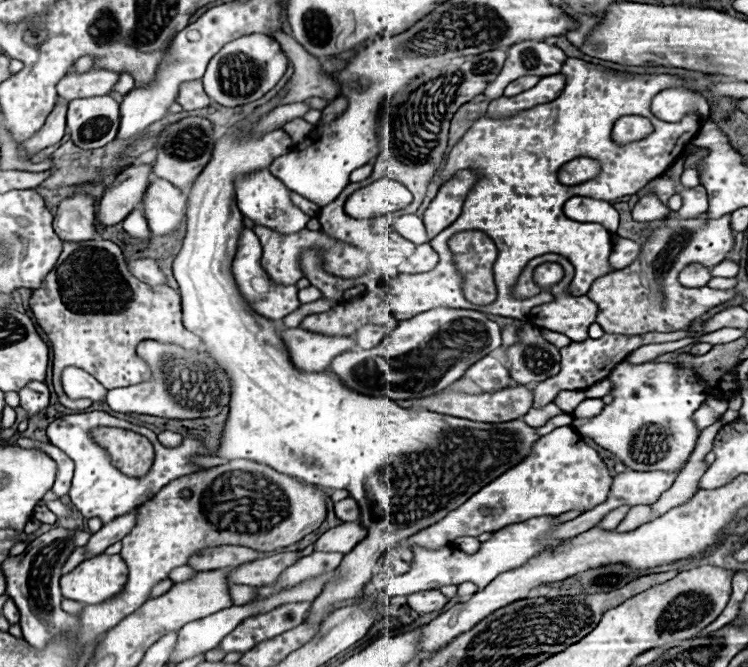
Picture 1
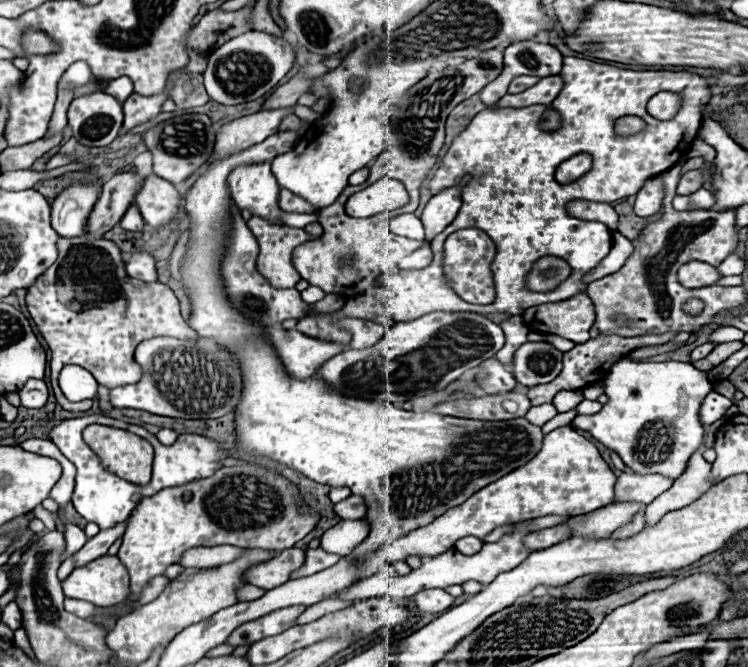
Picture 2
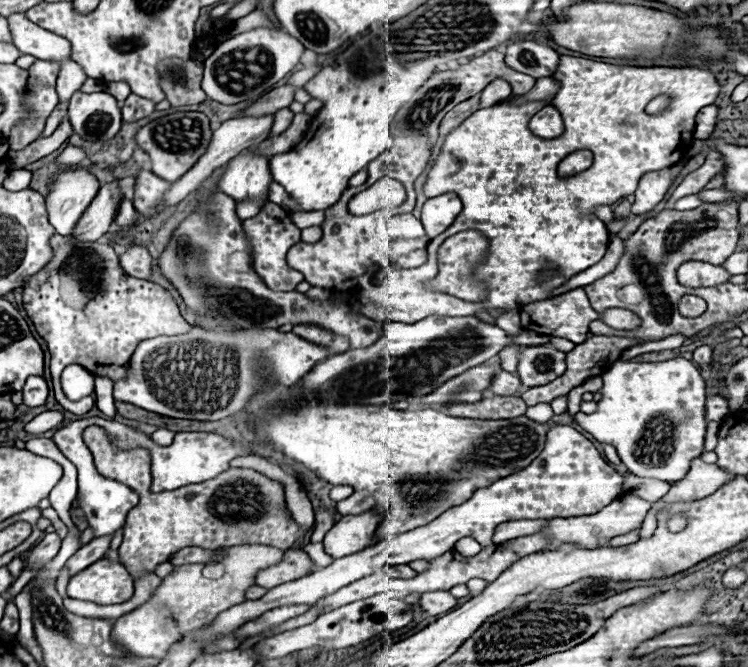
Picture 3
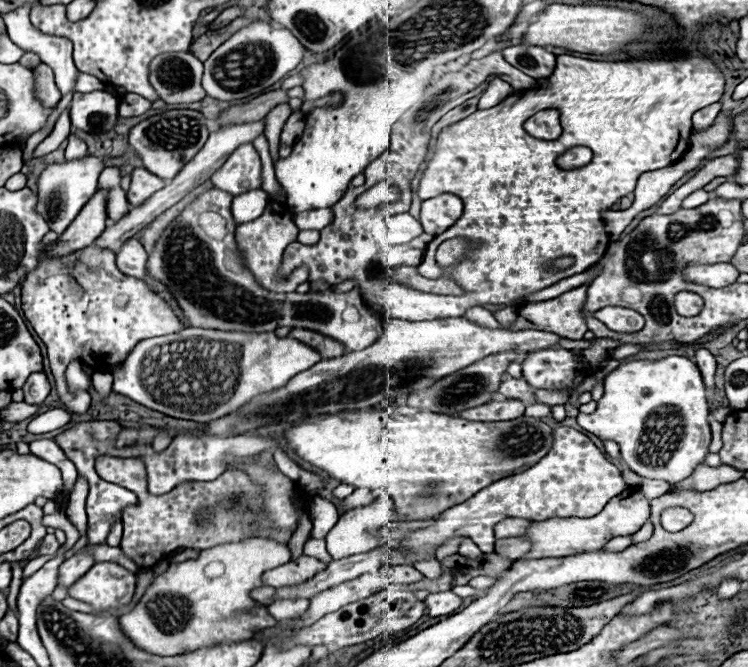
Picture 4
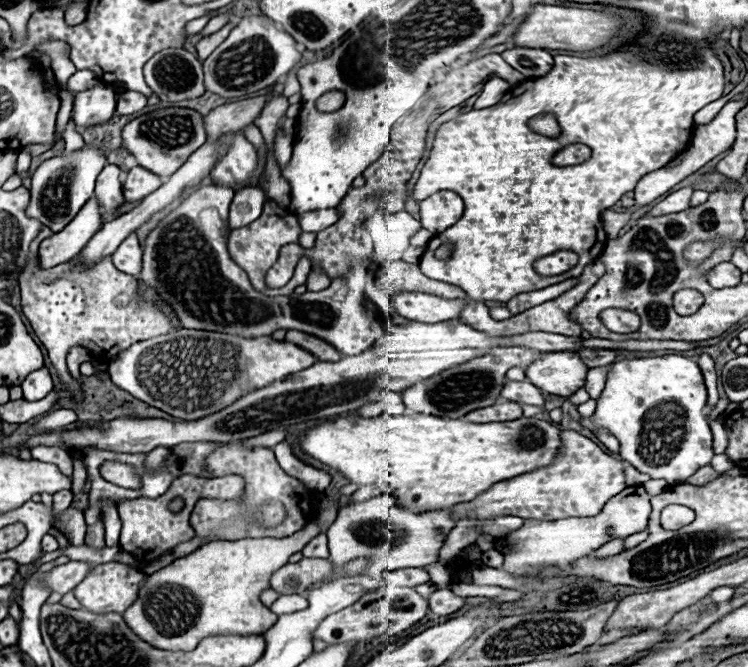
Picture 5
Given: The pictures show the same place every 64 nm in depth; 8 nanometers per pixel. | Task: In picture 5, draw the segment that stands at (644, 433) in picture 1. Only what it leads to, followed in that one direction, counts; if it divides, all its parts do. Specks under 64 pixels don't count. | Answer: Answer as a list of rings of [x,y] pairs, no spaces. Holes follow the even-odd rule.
[[[670,354],[660,358],[636,358],[622,360],[612,366],[606,378],[606,388],[598,398],[598,408],[594,416],[580,420],[580,424],[592,432],[604,428],[620,440],[620,458],[630,462],[638,472],[652,478],[664,478],[670,486],[682,484],[698,468],[710,464],[712,452],[712,432],[704,414],[706,408],[706,386],[698,364],[690,358]]]

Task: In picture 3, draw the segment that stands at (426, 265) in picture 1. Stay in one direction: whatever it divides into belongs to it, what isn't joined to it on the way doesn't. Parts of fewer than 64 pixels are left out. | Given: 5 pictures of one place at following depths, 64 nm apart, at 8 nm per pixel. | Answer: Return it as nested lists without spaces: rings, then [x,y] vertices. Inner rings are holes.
[[[426,248],[414,250],[414,252],[410,252],[410,254],[406,254],[406,256],[402,258],[400,268],[418,268],[418,266],[422,266],[426,260],[428,260],[428,250],[426,250]]]

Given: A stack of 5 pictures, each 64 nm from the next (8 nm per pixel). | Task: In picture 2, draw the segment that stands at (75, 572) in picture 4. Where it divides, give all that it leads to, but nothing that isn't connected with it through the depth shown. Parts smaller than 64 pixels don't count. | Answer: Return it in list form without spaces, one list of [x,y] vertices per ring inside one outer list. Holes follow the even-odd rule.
[[[120,522],[120,524],[112,526],[112,528],[100,530],[94,538],[90,538],[90,540],[84,544],[84,548],[80,548],[80,550],[76,552],[76,566],[84,566],[84,564],[88,564],[88,562],[92,562],[92,560],[96,560],[96,558],[100,558],[100,556],[104,556],[106,550],[108,550],[118,538],[124,536],[126,526],[128,526],[128,522]]]

